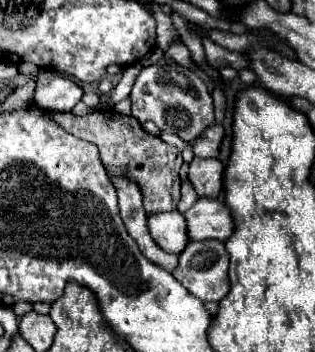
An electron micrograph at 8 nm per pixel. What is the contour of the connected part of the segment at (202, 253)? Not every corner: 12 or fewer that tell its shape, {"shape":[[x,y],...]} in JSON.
{"shape":[[188,242],[174,278],[202,302],[230,290],[224,242]]}

